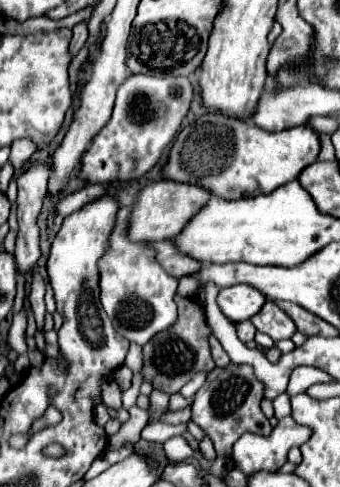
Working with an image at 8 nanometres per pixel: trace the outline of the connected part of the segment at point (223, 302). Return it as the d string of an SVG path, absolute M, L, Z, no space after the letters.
M248 284L222 288L218 294L218 306L224 312L224 316L232 322L250 320L260 312L264 302L266 302L266 296L262 296L258 288Z

